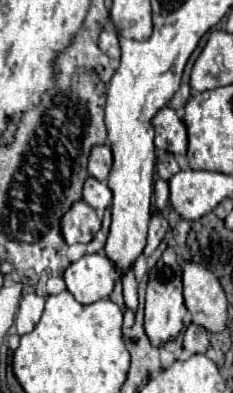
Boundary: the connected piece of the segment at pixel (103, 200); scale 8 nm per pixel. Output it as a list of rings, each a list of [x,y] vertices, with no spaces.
[[[87,177],[85,185],[83,185],[83,201],[89,203],[93,209],[103,211],[111,205],[111,191],[103,181],[97,181],[95,177]]]

